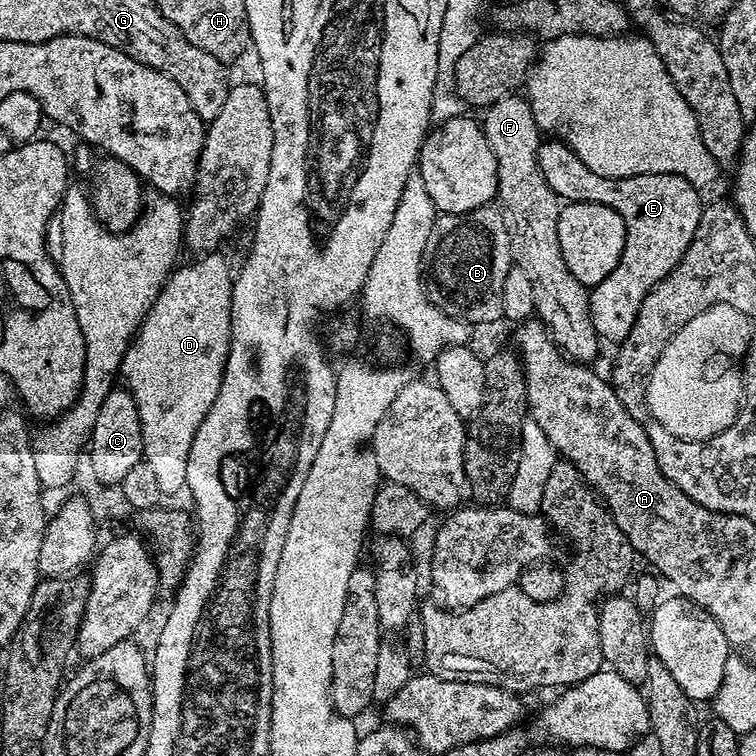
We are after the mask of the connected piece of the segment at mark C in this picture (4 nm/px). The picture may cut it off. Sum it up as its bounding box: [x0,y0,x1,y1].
[86,386,144,485]

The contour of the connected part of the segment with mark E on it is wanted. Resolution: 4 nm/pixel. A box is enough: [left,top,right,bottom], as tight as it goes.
[538,138,704,341]

